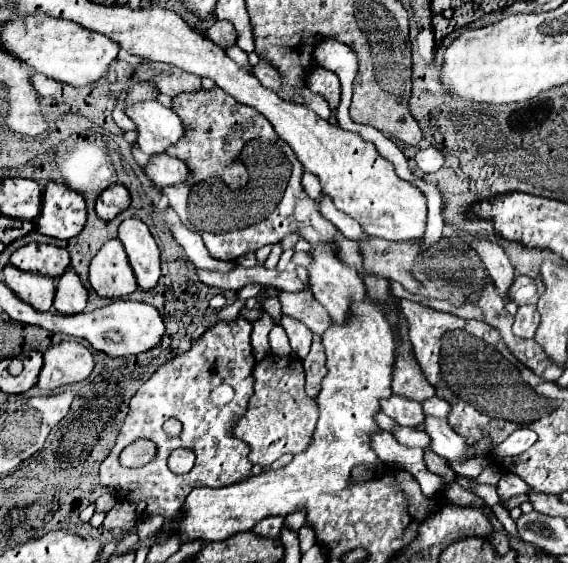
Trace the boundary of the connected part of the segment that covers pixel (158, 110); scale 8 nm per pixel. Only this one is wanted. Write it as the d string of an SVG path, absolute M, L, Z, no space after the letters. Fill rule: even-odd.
M143 100L125 106L125 114L137 126L137 146L145 154L165 152L183 136L183 124L171 108L165 108L157 100Z

